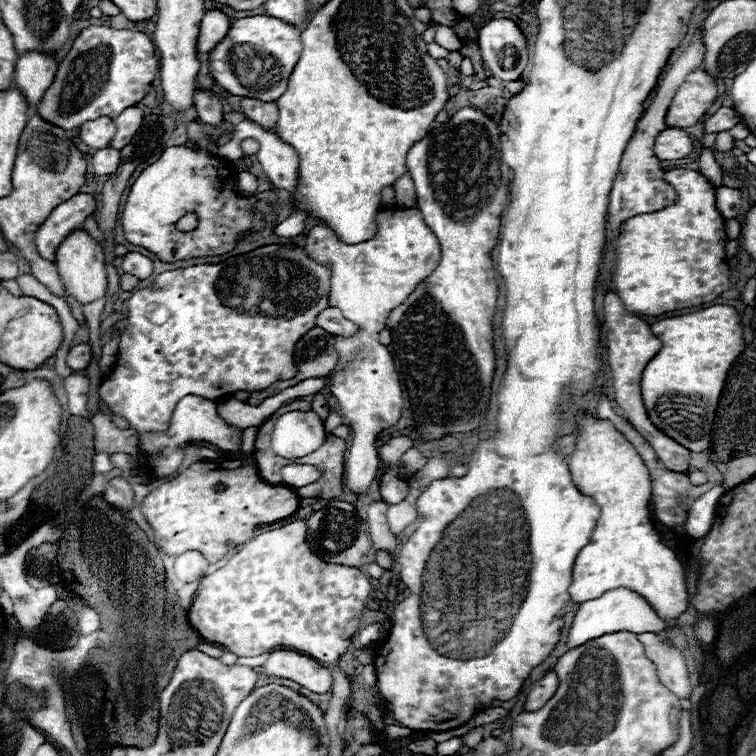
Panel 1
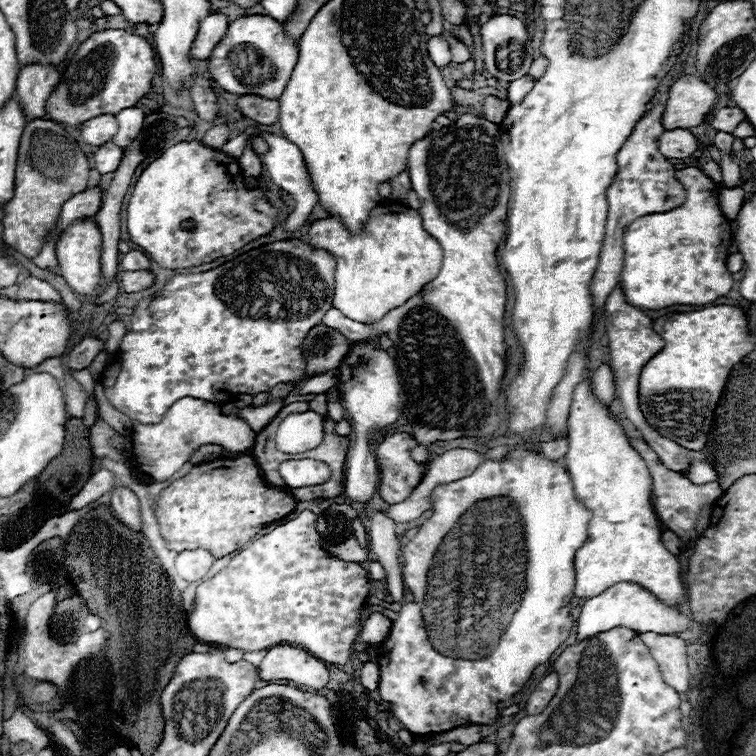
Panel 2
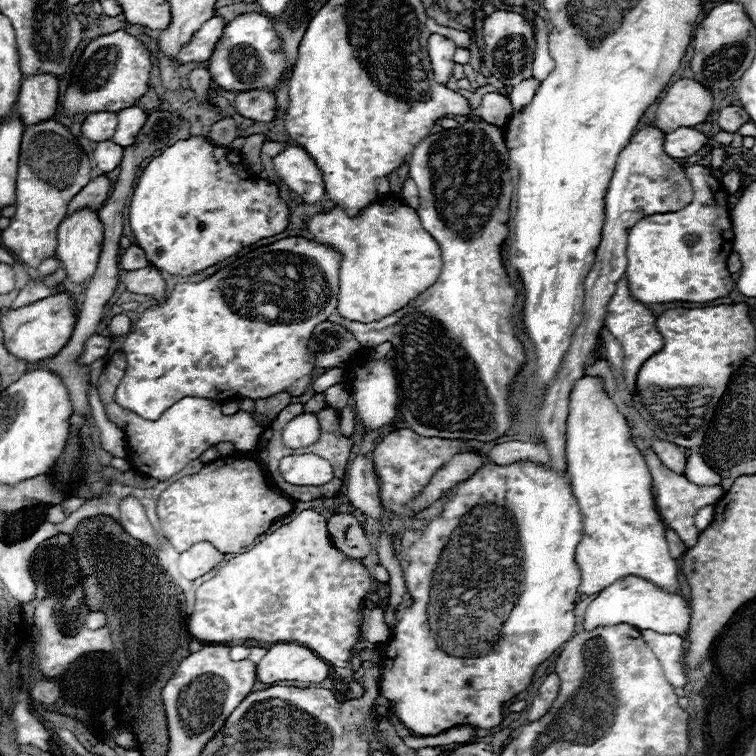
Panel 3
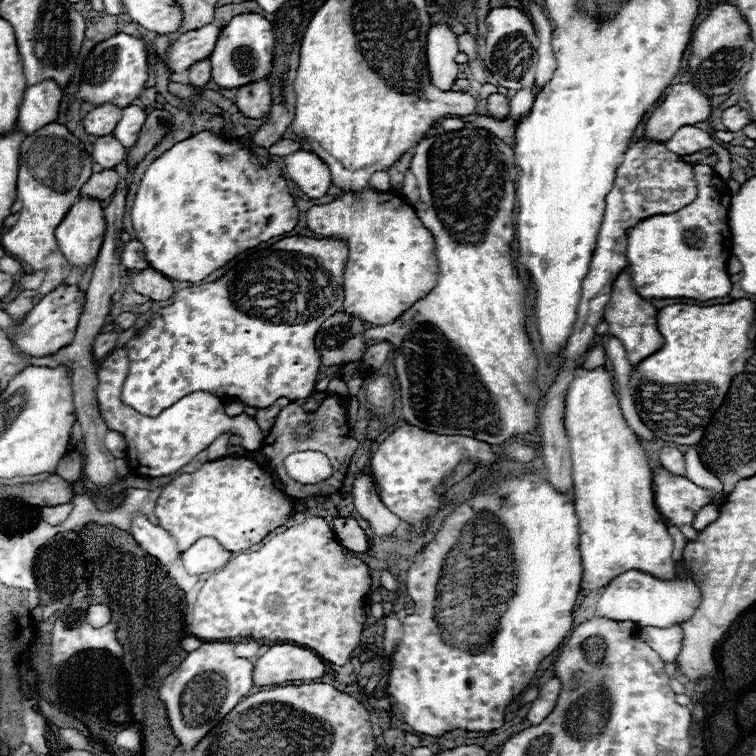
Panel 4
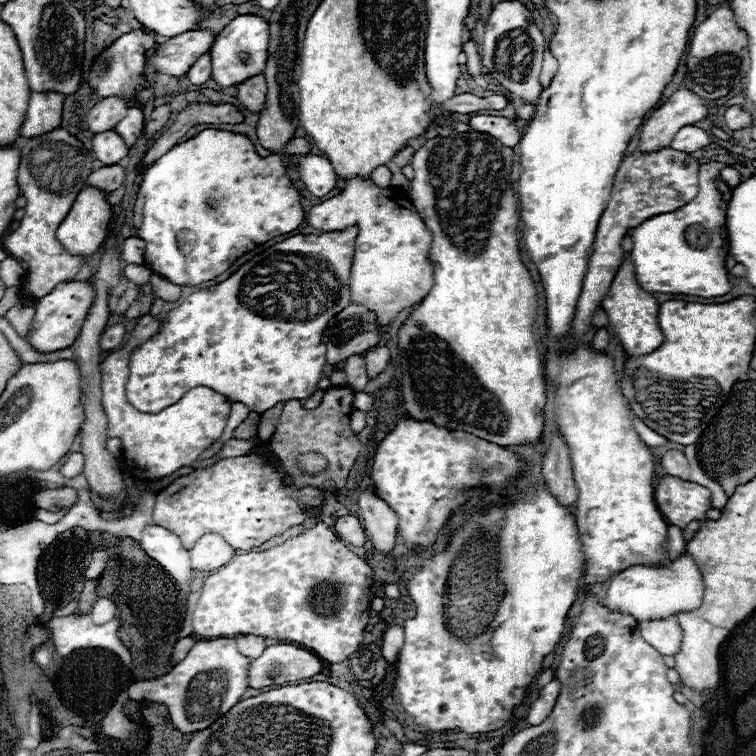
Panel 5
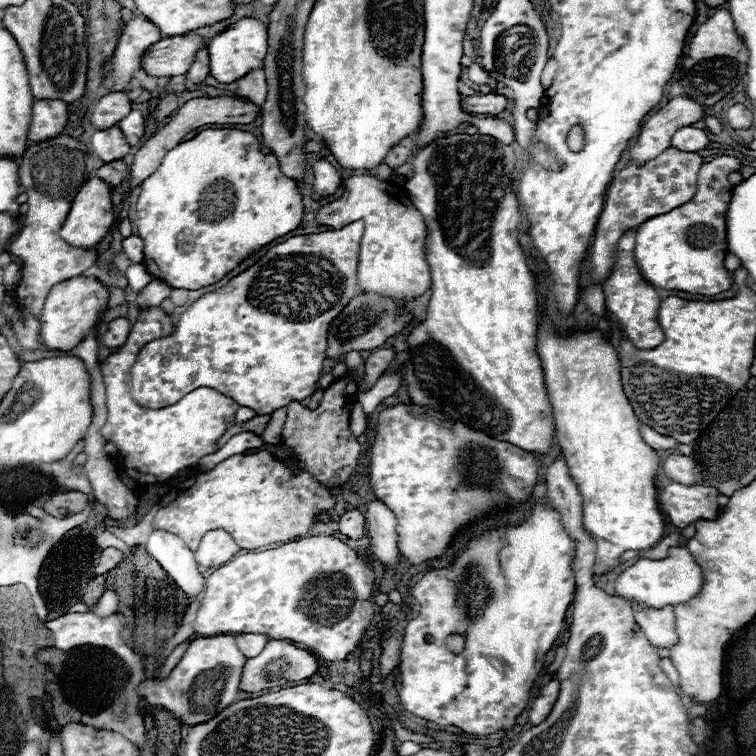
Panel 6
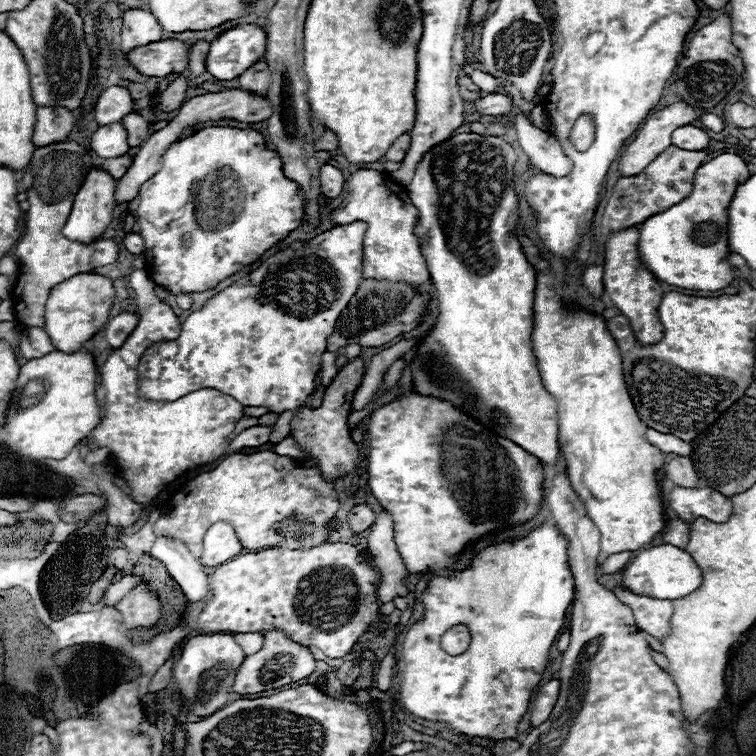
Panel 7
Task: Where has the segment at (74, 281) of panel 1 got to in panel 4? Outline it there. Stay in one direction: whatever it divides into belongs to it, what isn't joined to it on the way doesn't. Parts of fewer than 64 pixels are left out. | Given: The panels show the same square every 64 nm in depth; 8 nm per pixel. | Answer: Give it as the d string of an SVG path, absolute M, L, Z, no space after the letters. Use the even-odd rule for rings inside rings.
M82 196L56 228L60 252L80 268L92 264L100 252L106 232L104 206L100 200Z

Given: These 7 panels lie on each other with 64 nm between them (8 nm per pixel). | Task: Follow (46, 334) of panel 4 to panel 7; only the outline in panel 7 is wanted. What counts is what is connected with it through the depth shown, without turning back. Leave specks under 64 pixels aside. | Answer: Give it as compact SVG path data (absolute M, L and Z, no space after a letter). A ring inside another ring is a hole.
M84 272L76 274L60 284L56 284L50 292L50 298L46 302L46 334L50 336L56 350L62 352L76 352L82 348L84 342L88 342L96 332L104 328L108 322L112 304L114 304L114 284L110 278Z

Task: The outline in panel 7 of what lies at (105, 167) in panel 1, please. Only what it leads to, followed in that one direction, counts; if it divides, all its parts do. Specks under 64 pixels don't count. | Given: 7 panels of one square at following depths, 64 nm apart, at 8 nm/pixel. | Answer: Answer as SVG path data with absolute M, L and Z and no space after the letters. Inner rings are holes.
M118 122L118 124L108 124L108 126L100 126L90 140L90 148L102 156L102 158L110 158L110 156L122 156L122 152L128 152L128 132L126 128Z

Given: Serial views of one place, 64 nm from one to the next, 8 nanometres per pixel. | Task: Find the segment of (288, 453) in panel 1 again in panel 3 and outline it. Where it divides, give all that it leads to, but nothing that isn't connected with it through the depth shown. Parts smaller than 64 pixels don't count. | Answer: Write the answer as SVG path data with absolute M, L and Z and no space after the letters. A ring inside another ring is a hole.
M302 414L294 420L290 420L284 428L284 444L288 448L304 448L310 446L318 440L320 436L320 426L314 414Z

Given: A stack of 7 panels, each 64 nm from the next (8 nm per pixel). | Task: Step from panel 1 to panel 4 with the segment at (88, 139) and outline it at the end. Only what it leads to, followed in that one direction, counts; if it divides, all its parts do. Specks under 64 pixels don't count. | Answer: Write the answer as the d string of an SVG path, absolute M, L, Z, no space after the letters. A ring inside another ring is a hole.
M102 104L96 106L94 110L90 110L84 118L84 128L88 134L92 136L104 136L104 134L112 134L112 130L116 128L118 120L122 118L122 108L114 106L114 104Z

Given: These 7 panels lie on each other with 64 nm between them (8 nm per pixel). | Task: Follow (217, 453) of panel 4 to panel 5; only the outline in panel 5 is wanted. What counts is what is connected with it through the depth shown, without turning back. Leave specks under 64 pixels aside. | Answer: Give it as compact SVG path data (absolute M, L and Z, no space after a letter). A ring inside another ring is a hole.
M234 402L234 404L232 404L232 410L230 410L230 420L228 420L226 428L224 428L222 442L228 442L228 440L232 438L232 430L234 430L240 422L244 422L246 418L248 418L248 408L246 408L244 404L240 404L240 402Z

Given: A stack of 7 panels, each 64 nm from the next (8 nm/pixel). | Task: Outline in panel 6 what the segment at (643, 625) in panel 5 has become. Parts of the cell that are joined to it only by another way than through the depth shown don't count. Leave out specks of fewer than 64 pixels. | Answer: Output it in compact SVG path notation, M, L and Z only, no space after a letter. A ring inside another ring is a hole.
M630 602L630 606L634 610L636 624L640 626L640 630L646 634L646 638L654 646L670 648L678 642L672 606L648 608L648 606L642 606L642 604L636 604L636 602Z

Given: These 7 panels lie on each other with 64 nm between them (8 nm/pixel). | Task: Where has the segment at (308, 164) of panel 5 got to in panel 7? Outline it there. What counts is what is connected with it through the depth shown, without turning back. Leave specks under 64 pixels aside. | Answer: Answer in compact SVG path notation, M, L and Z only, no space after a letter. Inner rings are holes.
M324 164L320 168L320 182L322 182L322 194L328 198L338 198L342 194L344 188L344 174L340 168L332 166L332 164Z

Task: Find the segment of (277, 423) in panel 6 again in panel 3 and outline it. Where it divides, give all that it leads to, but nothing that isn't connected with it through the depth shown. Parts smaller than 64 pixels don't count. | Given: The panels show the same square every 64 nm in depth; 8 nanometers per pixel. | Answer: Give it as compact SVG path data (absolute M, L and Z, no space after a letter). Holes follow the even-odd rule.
M280 392L278 396L272 396L270 400L258 400L258 402L256 402L256 412L258 412L260 416L264 416L264 418L266 418L266 424L270 426L272 420L276 418L276 414L290 404L290 398L292 398L292 396L290 396L288 392Z

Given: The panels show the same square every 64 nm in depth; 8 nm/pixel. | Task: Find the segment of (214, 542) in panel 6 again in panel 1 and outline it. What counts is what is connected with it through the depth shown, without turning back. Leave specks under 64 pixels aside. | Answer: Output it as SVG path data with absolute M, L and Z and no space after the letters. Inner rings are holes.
M184 552L176 558L174 562L174 572L178 576L178 580L182 582L196 582L204 576L206 568L208 568L208 560L200 554L200 552Z

